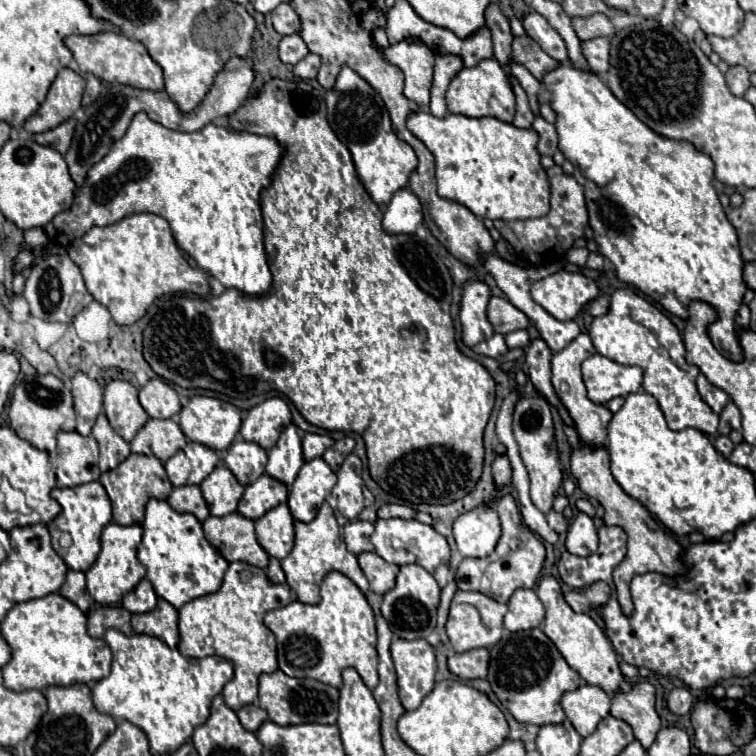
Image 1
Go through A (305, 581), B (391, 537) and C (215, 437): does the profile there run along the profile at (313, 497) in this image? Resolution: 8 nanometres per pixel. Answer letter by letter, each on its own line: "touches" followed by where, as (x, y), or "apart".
A: touches (315, 516)
B: apart
C: apart

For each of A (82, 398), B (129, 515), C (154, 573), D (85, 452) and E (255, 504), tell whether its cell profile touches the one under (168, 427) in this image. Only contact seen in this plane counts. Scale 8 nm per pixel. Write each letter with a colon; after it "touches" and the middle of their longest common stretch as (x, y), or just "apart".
A: apart
B: touches (150, 454)
C: apart
D: apart
E: apart

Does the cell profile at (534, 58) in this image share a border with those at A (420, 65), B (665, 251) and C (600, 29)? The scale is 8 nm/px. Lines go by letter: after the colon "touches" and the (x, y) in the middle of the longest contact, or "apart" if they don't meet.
A: apart
B: touches (548, 70)
C: apart

